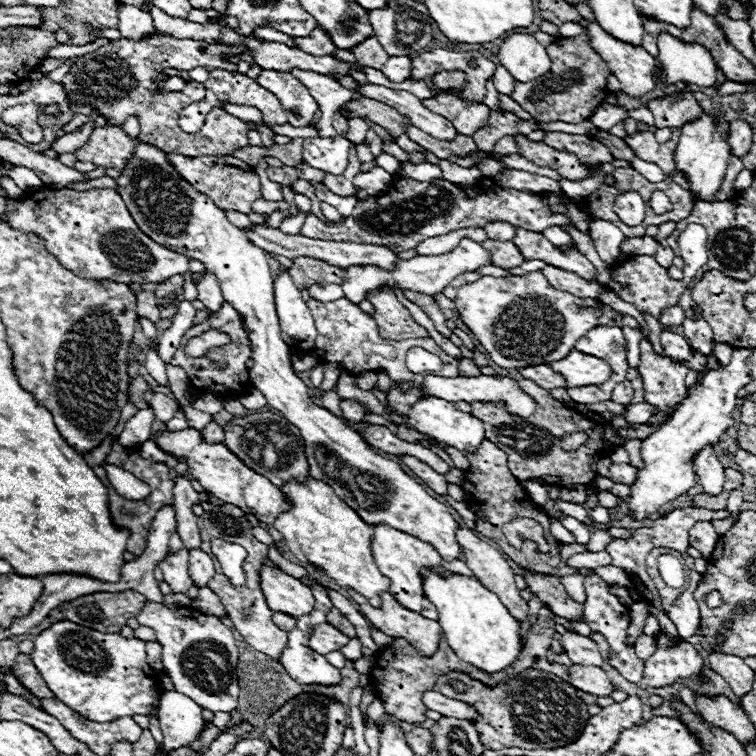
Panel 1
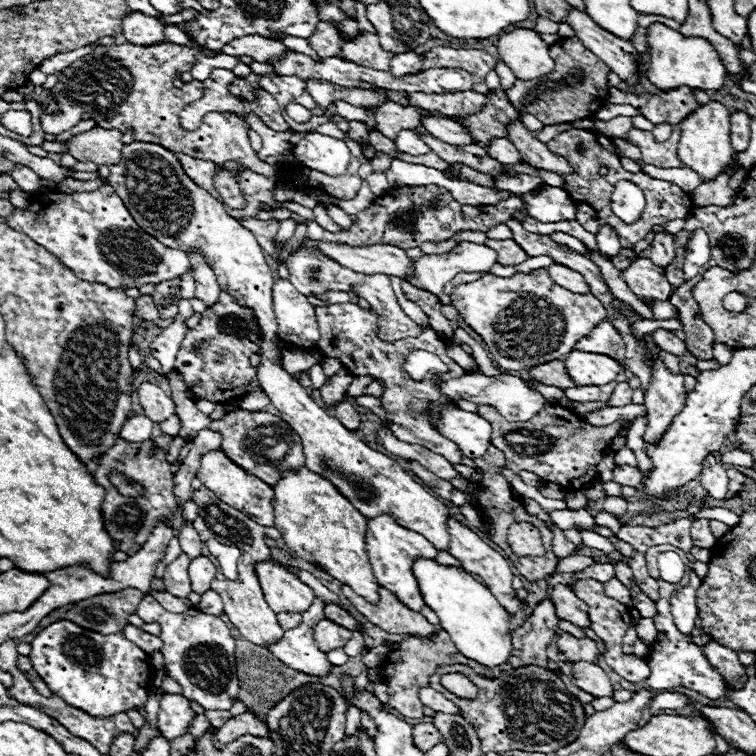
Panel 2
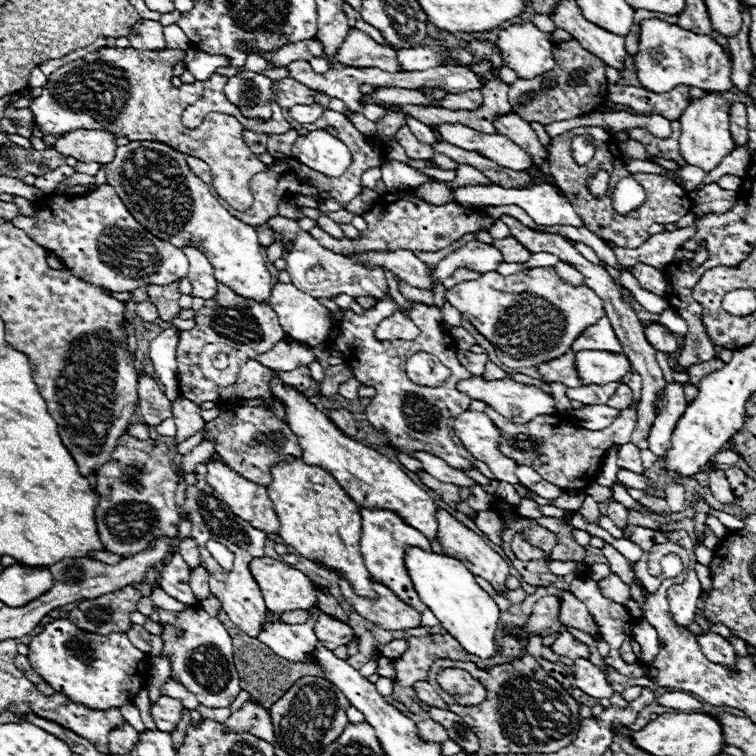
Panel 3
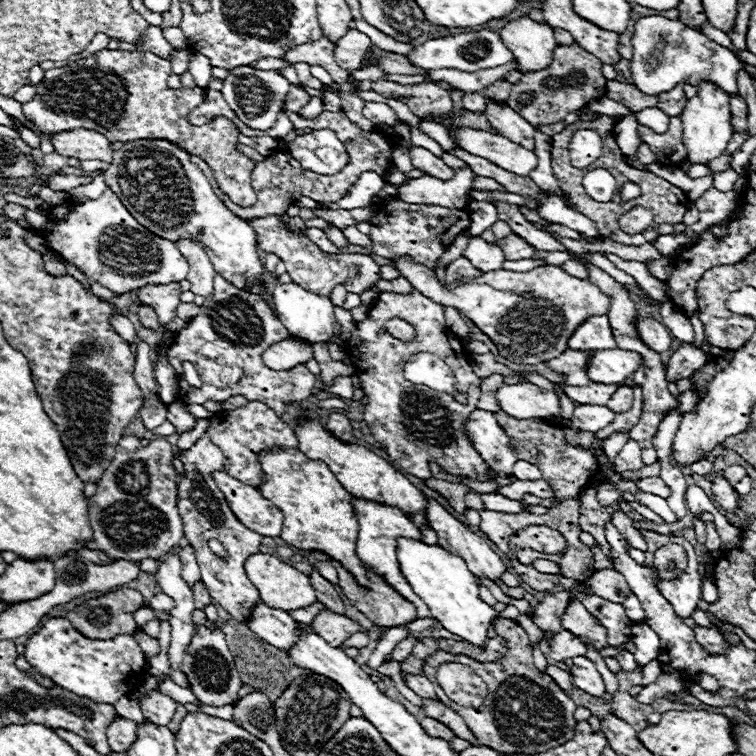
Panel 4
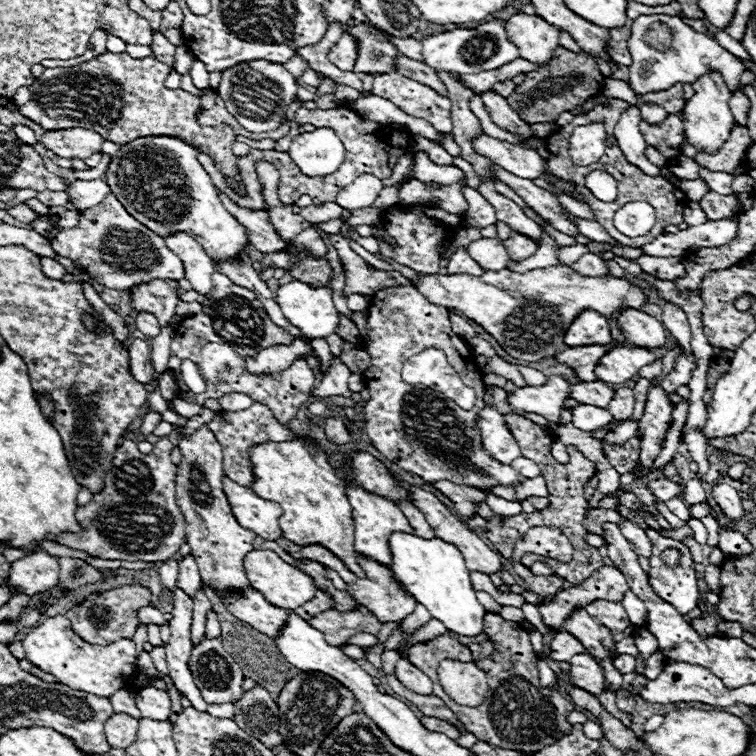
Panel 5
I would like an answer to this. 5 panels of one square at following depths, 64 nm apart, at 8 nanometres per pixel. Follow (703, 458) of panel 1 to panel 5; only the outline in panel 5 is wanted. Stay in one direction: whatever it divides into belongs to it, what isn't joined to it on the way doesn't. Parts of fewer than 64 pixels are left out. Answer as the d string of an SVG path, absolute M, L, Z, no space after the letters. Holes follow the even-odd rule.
M716 484L712 486L712 498L714 502L722 508L722 512L732 518L732 520L738 520L742 518L744 514L744 508L742 508L742 498L740 498L740 492L738 490L732 490L730 484Z

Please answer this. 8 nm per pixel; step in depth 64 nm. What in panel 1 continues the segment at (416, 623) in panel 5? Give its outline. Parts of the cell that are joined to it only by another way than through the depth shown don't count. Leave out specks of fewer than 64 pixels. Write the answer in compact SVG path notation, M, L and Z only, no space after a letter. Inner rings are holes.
M374 526L374 538L372 538L372 556L374 556L374 562L376 566L380 568L380 572L384 572L384 576L390 578L392 582L392 588L390 588L390 594L408 610L412 612L422 612L422 600L424 600L424 578L420 574L422 568L438 568L442 566L442 558L438 556L438 552L414 538L414 536L408 536L404 532L398 532L398 530L392 530L388 526Z

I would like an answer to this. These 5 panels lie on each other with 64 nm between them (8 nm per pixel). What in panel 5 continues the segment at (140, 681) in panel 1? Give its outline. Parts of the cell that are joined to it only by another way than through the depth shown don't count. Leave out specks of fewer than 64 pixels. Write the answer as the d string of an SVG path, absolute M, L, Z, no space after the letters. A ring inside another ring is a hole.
M64 616L46 618L40 626L26 634L22 640L26 650L26 660L36 664L40 670L56 676L56 682L68 684L72 690L88 692L94 696L110 698L114 692L128 686L128 678L138 670L136 644L130 638L120 638L112 644L88 644L82 640L70 626L70 620Z

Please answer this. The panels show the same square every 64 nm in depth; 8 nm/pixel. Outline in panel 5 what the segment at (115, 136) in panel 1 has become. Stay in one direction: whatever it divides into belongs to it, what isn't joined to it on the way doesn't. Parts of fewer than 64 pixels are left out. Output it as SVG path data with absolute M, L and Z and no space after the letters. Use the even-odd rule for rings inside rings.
M70 128L70 130L48 130L44 132L40 144L44 144L48 150L62 158L88 158L96 152L102 154L102 142L104 138L86 128Z

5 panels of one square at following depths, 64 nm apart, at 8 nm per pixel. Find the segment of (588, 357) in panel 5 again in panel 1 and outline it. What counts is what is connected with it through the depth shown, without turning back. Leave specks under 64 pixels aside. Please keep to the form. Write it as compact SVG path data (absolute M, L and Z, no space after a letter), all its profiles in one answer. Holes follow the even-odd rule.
M540 364L540 366L526 366L520 368L522 378L532 380L536 386L552 390L552 388L564 388L564 378L560 374L556 374L548 364Z

